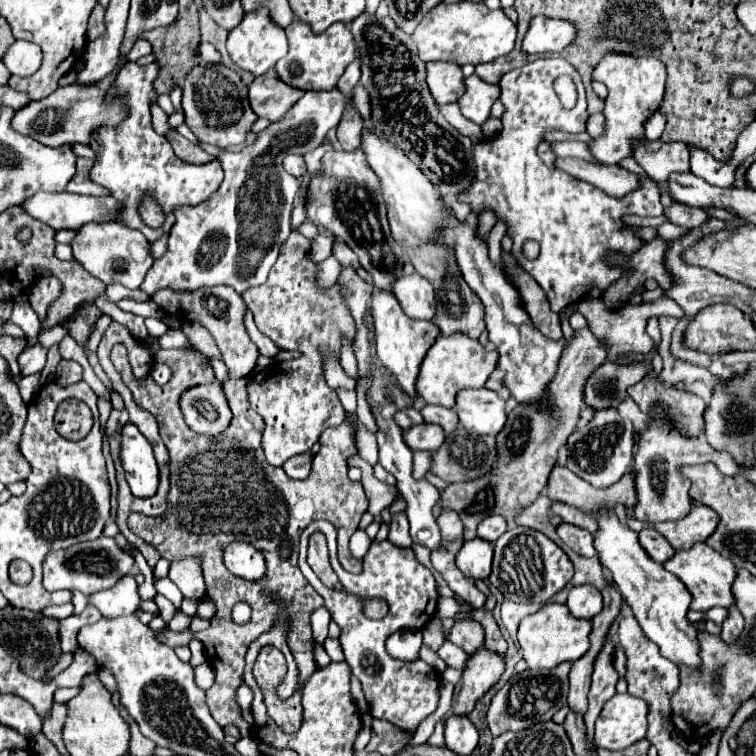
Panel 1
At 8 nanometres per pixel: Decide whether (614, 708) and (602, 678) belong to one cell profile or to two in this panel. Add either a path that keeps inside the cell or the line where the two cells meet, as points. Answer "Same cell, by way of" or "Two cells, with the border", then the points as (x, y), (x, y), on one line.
Two cells, with the border (593, 746), (594, 726), (597, 717), (601, 714), (605, 703), (616, 694)

